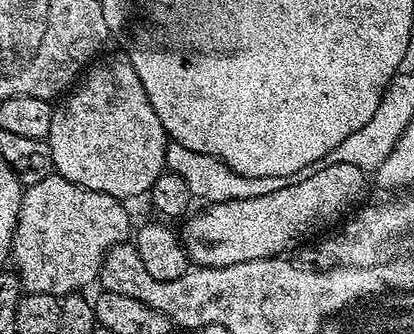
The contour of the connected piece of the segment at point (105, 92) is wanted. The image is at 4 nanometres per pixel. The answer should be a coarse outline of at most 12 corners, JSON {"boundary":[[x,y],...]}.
{"boundary":[[122,55],[53,108],[55,172],[123,201],[170,144]]}

